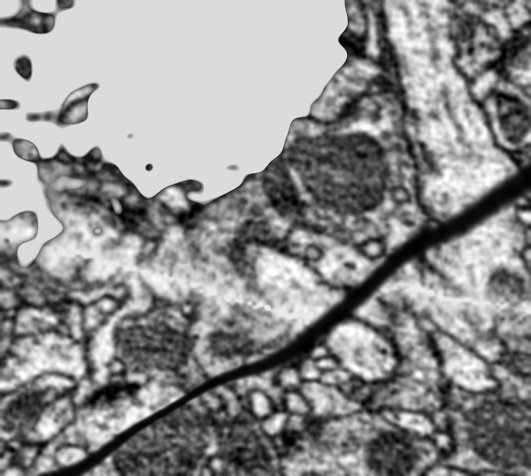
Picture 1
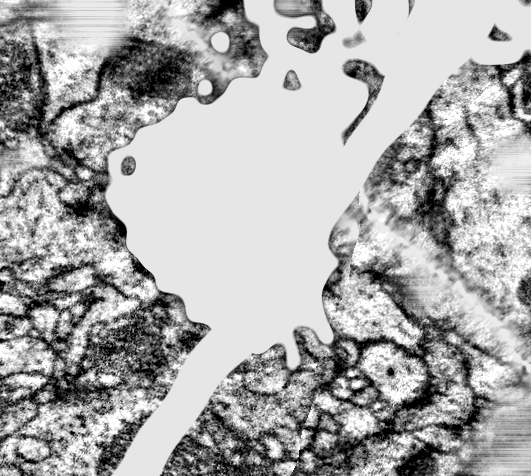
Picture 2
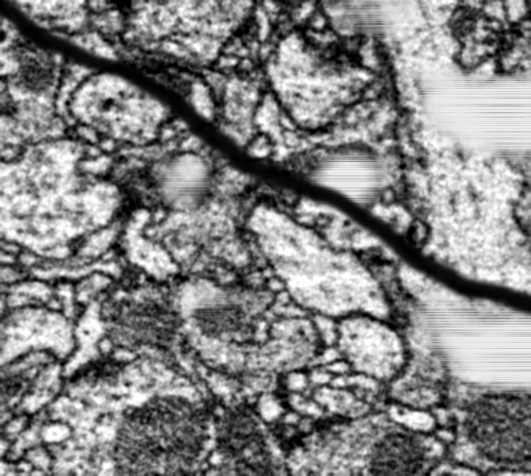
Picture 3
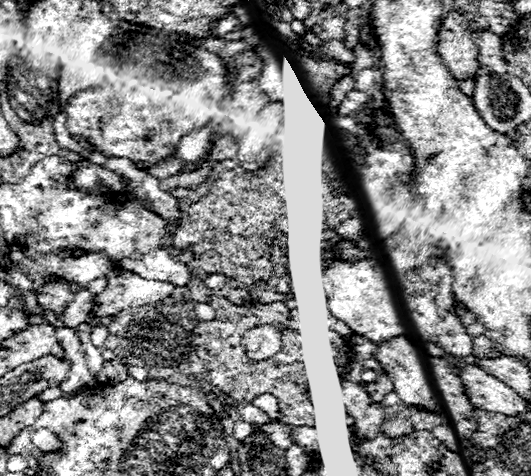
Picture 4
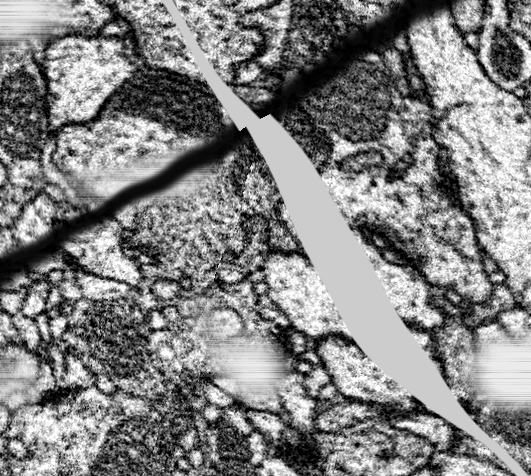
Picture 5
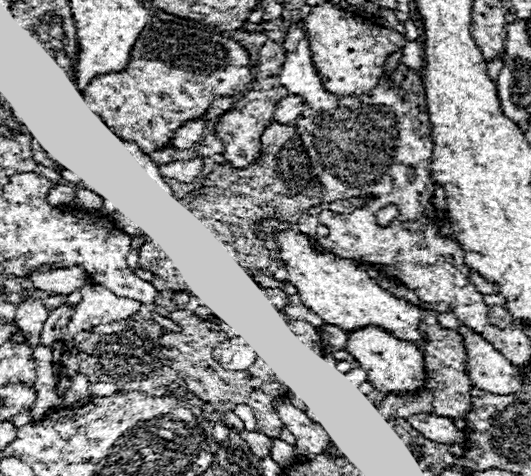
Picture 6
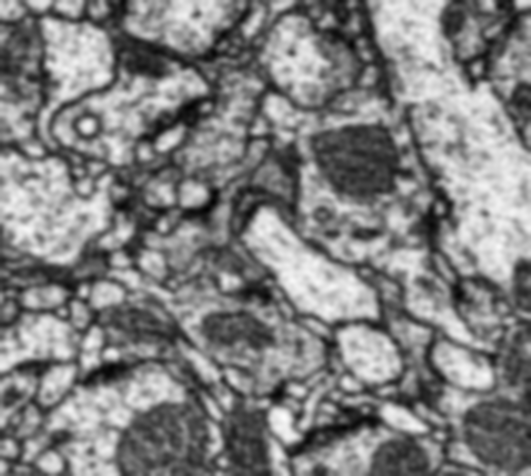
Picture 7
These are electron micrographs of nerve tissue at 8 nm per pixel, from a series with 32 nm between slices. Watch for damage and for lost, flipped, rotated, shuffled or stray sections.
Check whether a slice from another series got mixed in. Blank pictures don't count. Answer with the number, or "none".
none

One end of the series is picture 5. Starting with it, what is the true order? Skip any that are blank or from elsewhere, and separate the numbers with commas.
5, 4, 6, 2, 1, 3, 7

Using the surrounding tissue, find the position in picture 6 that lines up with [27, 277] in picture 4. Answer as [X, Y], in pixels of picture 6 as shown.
[7, 290]

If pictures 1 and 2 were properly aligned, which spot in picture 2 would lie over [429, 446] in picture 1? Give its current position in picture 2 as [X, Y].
[452, 456]

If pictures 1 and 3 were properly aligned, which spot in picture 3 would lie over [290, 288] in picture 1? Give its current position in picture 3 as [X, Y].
[297, 255]

